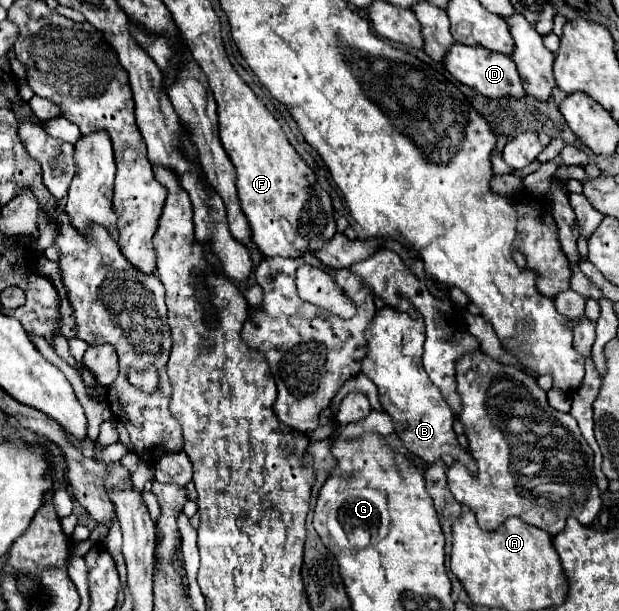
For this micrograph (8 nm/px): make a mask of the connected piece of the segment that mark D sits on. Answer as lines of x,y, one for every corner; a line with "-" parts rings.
454,42
450,46
450,50
446,52
444,60
442,60
444,68
462,84
472,86
474,90
478,90
480,94
484,94
486,98
500,98
500,96
516,96
520,98
524,94
522,88
522,80
518,76
516,64
512,62
510,56
500,54
500,52
488,52
482,46
466,46
466,44
458,44

